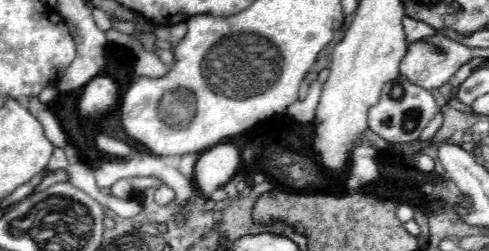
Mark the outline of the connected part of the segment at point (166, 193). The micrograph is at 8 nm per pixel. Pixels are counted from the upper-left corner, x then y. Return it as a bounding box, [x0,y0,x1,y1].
[154,185,174,205]

